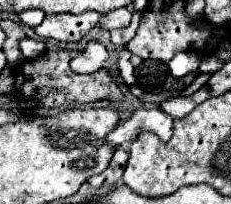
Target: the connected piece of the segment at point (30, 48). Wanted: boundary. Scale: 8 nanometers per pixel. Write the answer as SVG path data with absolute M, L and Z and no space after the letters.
M25 38L19 42L19 48L26 58L32 59L43 53L46 46L41 41L37 42L33 39Z

